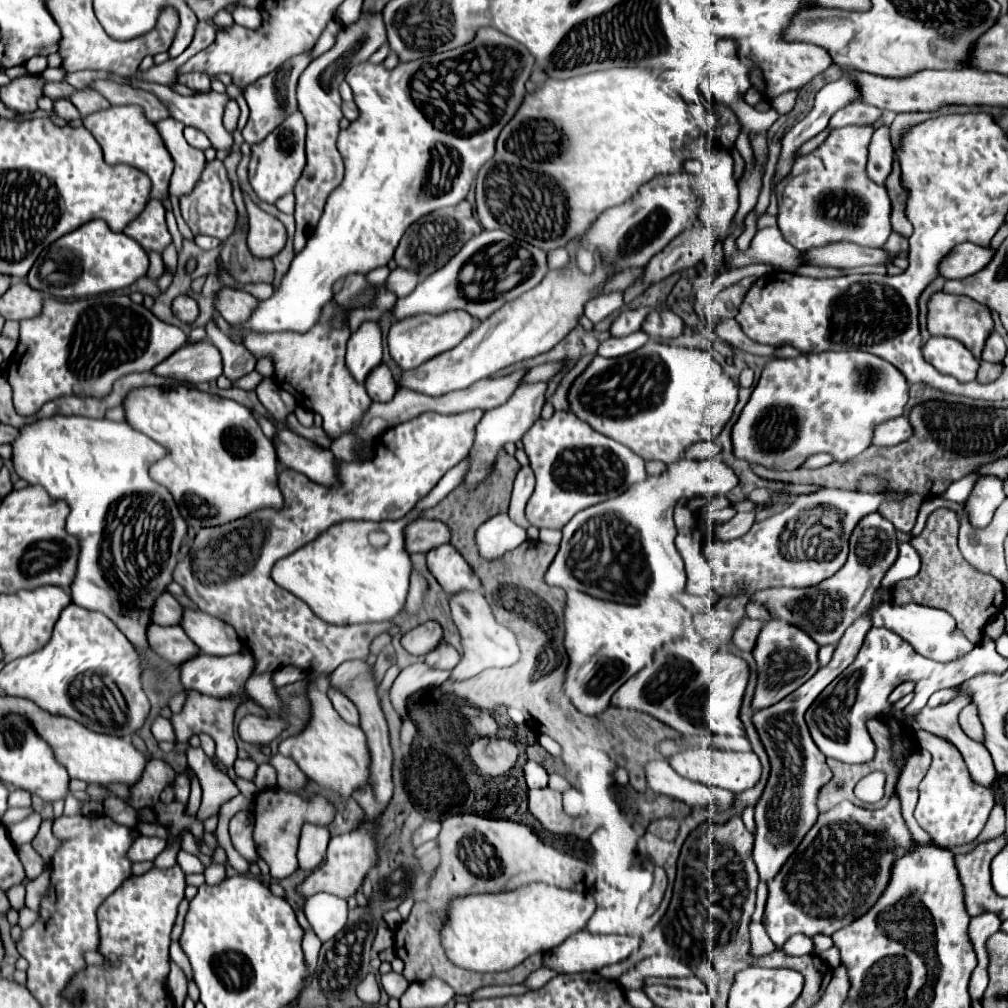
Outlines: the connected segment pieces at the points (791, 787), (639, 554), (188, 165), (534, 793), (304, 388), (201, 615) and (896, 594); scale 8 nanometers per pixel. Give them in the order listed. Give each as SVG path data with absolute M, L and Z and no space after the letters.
M862 615L862 619L856 619L846 629L842 639L838 641L834 657L826 667L820 667L810 681L800 685L794 693L790 693L782 701L778 701L778 703L774 703L766 709L760 709L754 715L754 723L758 727L760 739L766 747L766 751L770 755L770 763L772 763L768 785L766 785L758 805L756 805L754 863L758 867L760 881L764 881L764 883L770 881L780 871L784 861L796 851L802 837L816 823L816 817L818 817L818 809L816 809L818 787L828 783L830 777L832 777L832 773L826 765L826 757L818 751L816 743L812 741L812 737L808 733L804 713L812 705L812 701L822 693L822 689L826 685L830 685L834 681L834 677L838 677L848 665L854 663L854 659L856 659L856 655L862 647L862 641L864 641L866 633L870 631L870 627L872 627L870 615Z
M720 457L706 461L682 459L668 465L666 475L648 477L626 493L576 513L562 529L560 551L546 571L546 583L564 591L576 589L596 599L638 605L654 583L658 597L672 597L686 587L686 571L674 547L672 509L680 497L716 497L738 485L738 477Z
M162 119L154 123L160 137L164 139L164 145L168 153L174 159L174 173L170 179L170 195L186 195L196 185L202 169L204 169L204 153L200 149L194 149L186 143L182 131L184 123L178 123L176 119Z
M550 774L549 787L530 789L530 813L552 833L588 839L596 829L596 823L590 821L590 817L568 817L564 813L562 793L558 793L559 784L563 784L563 780L567 779L561 775Z
M334 301L326 305L322 311L320 321L312 327L308 333L266 333L266 335L246 335L244 347L250 349L258 359L264 355L270 355L274 359L274 379L276 383L290 391L298 405L304 409L310 409L314 413L320 413L324 419L324 431L338 439L342 435L350 435L356 431L356 427L362 423L366 411L372 405L370 395L366 393L364 385L354 383L350 373L346 371L344 353L346 353L346 341L350 337L348 329L330 331L328 319L334 317Z
M184 609L184 619L180 625L206 655L224 657L240 651L240 639L234 627L230 627L222 619L210 617L204 611Z
M939 508L930 515L928 525L918 537L910 539L910 545L918 551L922 559L920 573L912 579L898 581L892 587L892 601L896 605L918 603L924 607L944 609L956 619L956 625L972 643L982 641L982 629L990 617L998 615L1006 601L1006 591L1002 583L998 583L992 575L984 575L970 567L966 559L958 551L958 517L954 511Z

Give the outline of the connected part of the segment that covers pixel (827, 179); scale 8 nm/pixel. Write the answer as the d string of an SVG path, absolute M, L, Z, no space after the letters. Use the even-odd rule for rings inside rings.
M842 127L834 129L828 139L814 149L812 153L798 157L792 171L778 183L776 197L778 197L778 227L784 239L800 249L810 251L814 247L824 247L826 243L858 243L862 247L884 247L892 233L890 225L890 197L884 185L874 183L866 175L866 161L868 161L868 145L874 129L872 127Z

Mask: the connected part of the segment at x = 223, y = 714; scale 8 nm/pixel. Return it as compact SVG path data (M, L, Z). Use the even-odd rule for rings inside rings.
M188 693L186 705L180 713L172 715L172 727L176 733L176 743L188 743L188 739L192 735L198 733L208 733L214 741L216 741L216 757L220 759L220 763L230 769L236 761L236 739L234 739L234 711L236 711L236 699L212 699L212 697L204 697L202 693Z

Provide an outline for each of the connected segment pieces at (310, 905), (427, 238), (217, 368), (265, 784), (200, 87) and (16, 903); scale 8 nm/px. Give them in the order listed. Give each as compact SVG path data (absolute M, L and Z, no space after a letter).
M316 893L306 899L304 913L310 925L314 927L316 935L322 941L328 941L344 929L348 919L348 901L326 893Z
M462 201L456 207L446 207L446 209L434 211L422 219L418 219L414 225L410 225L410 229L400 239L394 259L396 259L398 267L404 267L408 271L416 271L416 273L420 273L420 277L428 277L434 271L438 271L440 267L444 267L448 263L448 259L454 253L458 253L460 247L480 231L482 231L482 227L472 217L470 203Z
M192 343L174 351L152 373L190 383L216 381L222 375L222 357L212 343Z
M258 767L258 773L254 775L254 785L264 791L264 789L272 789L276 787L277 775L273 767Z
M184 73L180 77L180 83L188 85L190 89L196 89L200 93L208 93L210 91L210 75L208 73Z
M24 883L10 887L6 895L8 895L8 899L10 899L10 905L12 905L14 909L20 909L20 907L24 905Z

